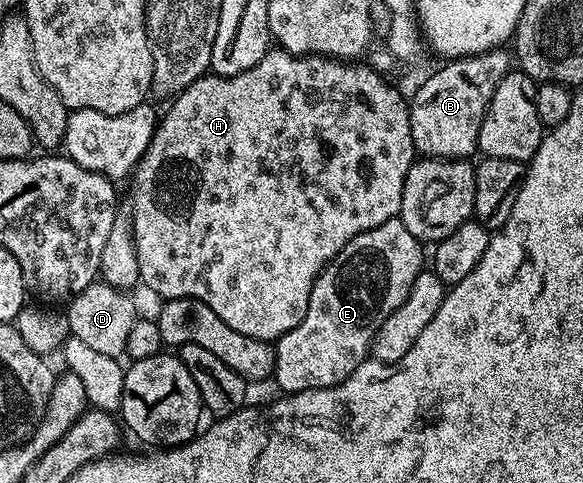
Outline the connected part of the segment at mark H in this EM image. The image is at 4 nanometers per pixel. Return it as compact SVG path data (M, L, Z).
M273 48L269 50L266 56L262 56L262 60L258 60L258 64L254 64L254 68L246 68L246 72L238 72L238 76L230 76L229 78L219 78L217 74L209 72L203 78L194 80L194 84L190 84L190 88L186 88L182 93L171 99L169 106L172 107L165 114L163 111L154 136L150 140L146 152L140 157L140 162L136 165L136 169L130 178L130 183L132 182L132 206L130 205L132 243L138 256L136 267L140 273L139 281L144 286L154 288L154 292L158 292L161 298L165 300L170 298L196 298L210 308L214 308L214 312L218 312L221 320L226 324L230 324L230 328L234 328L234 332L242 332L242 336L254 336L263 342L275 343L276 339L281 338L286 332L298 328L298 324L302 324L302 316L306 316L312 285L316 282L317 276L323 272L329 260L334 256L338 256L338 252L342 252L344 245L350 240L354 240L354 236L358 236L370 228L378 228L378 224L386 224L389 220L399 215L400 205L402 204L402 188L406 184L406 176L410 172L412 163L417 161L418 158L416 145L410 136L409 99L407 97L403 98L378 71L371 70L368 66L356 65L360 64L352 60L301 56L292 54L289 50Z

